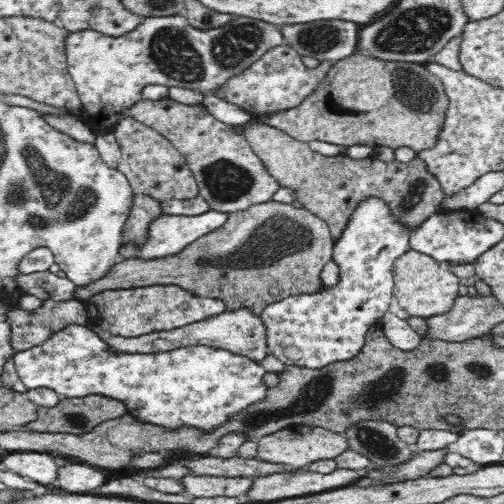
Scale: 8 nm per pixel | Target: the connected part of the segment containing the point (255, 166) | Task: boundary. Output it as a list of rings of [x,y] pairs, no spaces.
[[[148,100],[136,102],[130,116],[156,129],[172,141],[184,156],[195,176],[199,196],[214,212],[233,213],[251,206],[272,201],[280,190],[280,181],[266,169],[264,161],[252,149],[251,142],[243,135],[232,134],[231,127],[210,114],[203,105],[190,106],[175,100]]]

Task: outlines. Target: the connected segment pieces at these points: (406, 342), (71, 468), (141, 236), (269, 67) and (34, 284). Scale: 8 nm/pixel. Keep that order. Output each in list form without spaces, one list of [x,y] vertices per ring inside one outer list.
[[[386,312],[381,318],[379,325],[390,344],[400,350],[408,352],[416,350],[424,337],[416,332],[406,319],[399,318],[389,312]]]
[[[68,463],[58,468],[58,472],[55,487],[67,493],[89,494],[92,490],[100,490],[108,481],[102,468],[86,463]]]
[[[134,193],[130,214],[121,234],[121,244],[142,248],[150,240],[150,226],[154,220],[166,215],[161,200],[144,193]]]
[[[283,44],[274,51],[268,52],[262,59],[258,60],[245,70],[241,76],[232,78],[226,87],[218,93],[218,97],[238,104],[252,116],[258,113],[269,113],[277,110],[286,110],[298,106],[324,80],[324,76],[333,72],[332,62],[322,62],[318,68],[310,70],[304,66],[303,60],[294,49]]]
[[[46,272],[20,274],[18,284],[28,295],[36,296],[41,301],[70,302],[76,300],[77,287],[68,277],[60,278]]]

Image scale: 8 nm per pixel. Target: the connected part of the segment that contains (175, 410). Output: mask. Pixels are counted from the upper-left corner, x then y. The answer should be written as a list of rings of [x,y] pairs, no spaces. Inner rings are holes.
[[[66,323],[43,340],[43,343],[18,351],[14,355],[13,363],[20,380],[28,389],[46,387],[68,399],[102,395],[121,400],[126,405],[127,412],[134,417],[172,429],[190,425],[209,431],[224,422],[232,413],[263,399],[268,390],[263,383],[264,375],[267,374],[264,365],[228,349],[192,345],[157,353],[120,352],[104,342],[88,326],[78,323]]]

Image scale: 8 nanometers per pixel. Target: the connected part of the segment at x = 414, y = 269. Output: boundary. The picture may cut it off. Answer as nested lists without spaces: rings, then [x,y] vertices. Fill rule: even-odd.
[[[408,250],[406,254],[395,260],[394,268],[395,290],[393,297],[398,304],[408,312],[409,316],[430,318],[448,312],[456,298],[460,288],[460,279],[446,268],[445,264],[434,260],[431,256]]]

